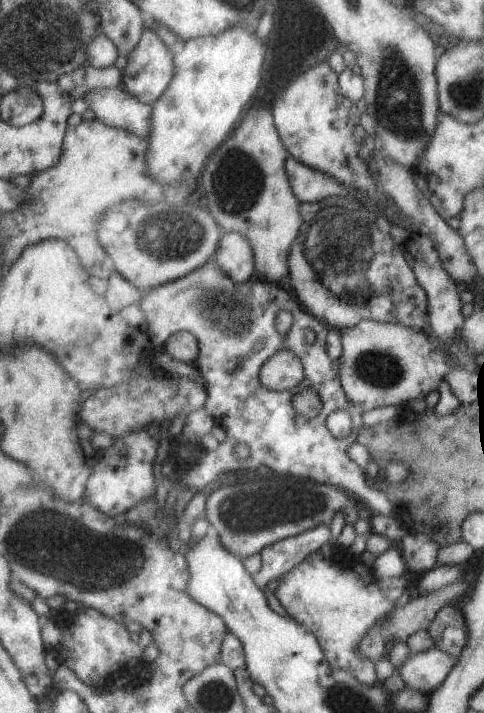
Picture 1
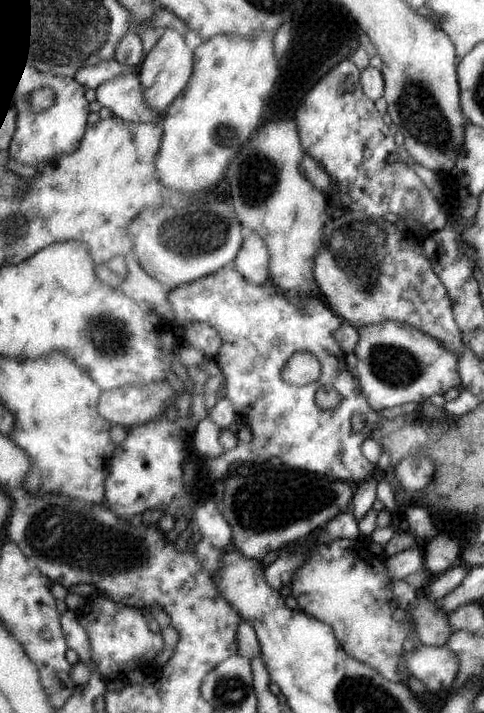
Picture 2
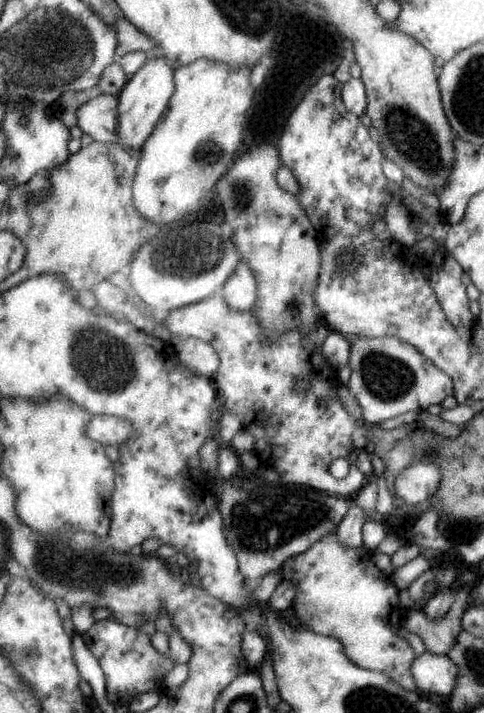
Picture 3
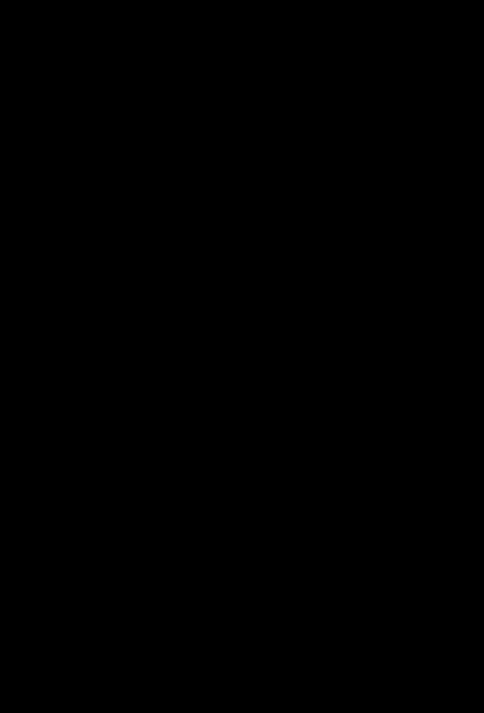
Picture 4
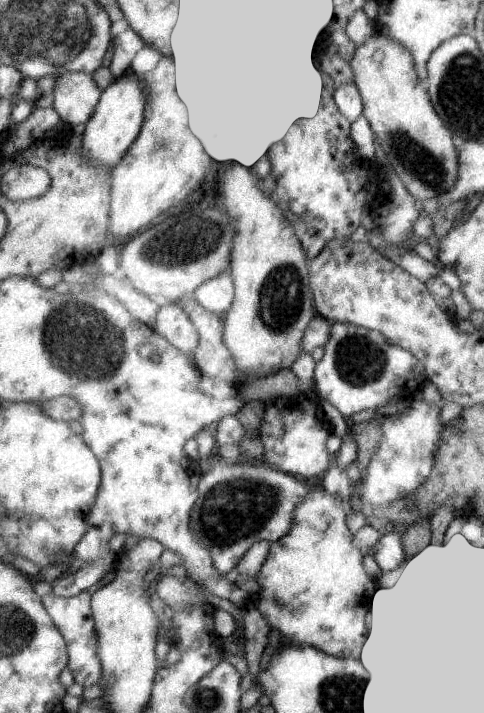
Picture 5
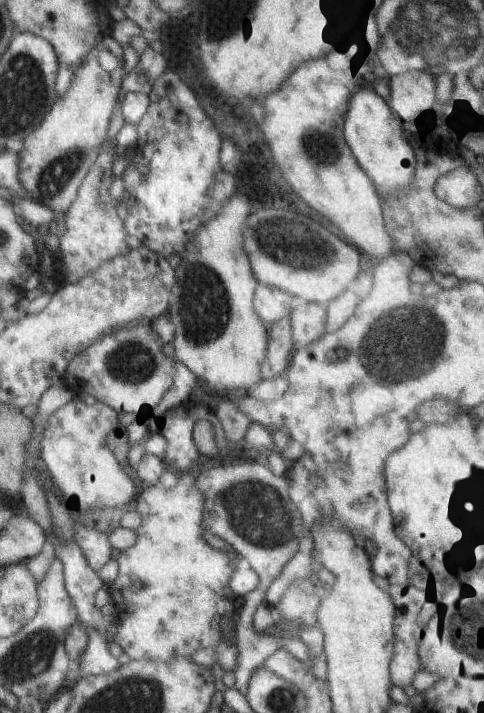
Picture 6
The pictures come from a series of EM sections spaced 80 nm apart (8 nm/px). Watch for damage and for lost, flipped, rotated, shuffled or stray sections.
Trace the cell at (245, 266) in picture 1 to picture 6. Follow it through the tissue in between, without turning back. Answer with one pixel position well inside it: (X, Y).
(269, 303)

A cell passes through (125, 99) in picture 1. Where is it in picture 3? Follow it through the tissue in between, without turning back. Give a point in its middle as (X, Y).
(100, 119)

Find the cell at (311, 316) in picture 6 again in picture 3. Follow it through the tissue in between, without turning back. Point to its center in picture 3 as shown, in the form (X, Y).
(198, 355)

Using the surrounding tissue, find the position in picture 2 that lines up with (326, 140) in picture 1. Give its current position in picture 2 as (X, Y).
(349, 137)

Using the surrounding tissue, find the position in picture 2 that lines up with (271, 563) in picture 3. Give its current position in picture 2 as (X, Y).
(267, 546)

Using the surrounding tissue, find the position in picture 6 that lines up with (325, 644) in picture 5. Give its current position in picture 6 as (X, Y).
(158, 644)

